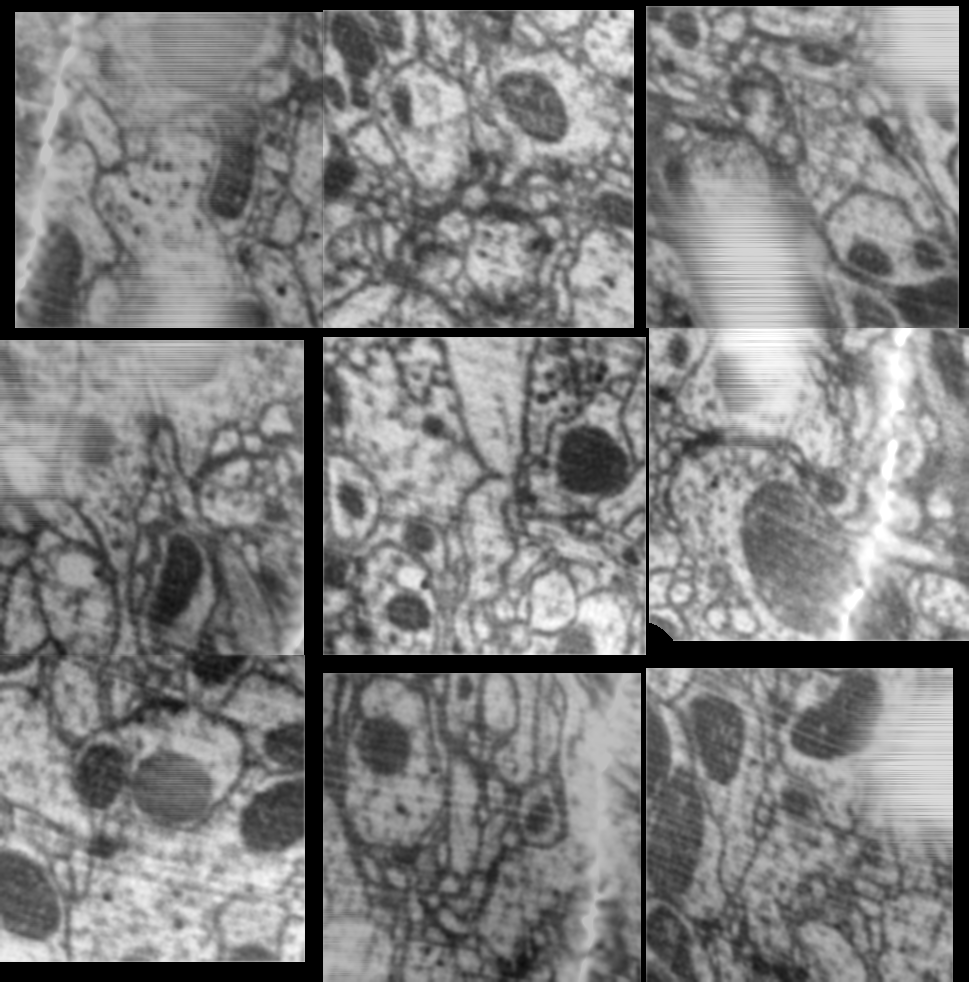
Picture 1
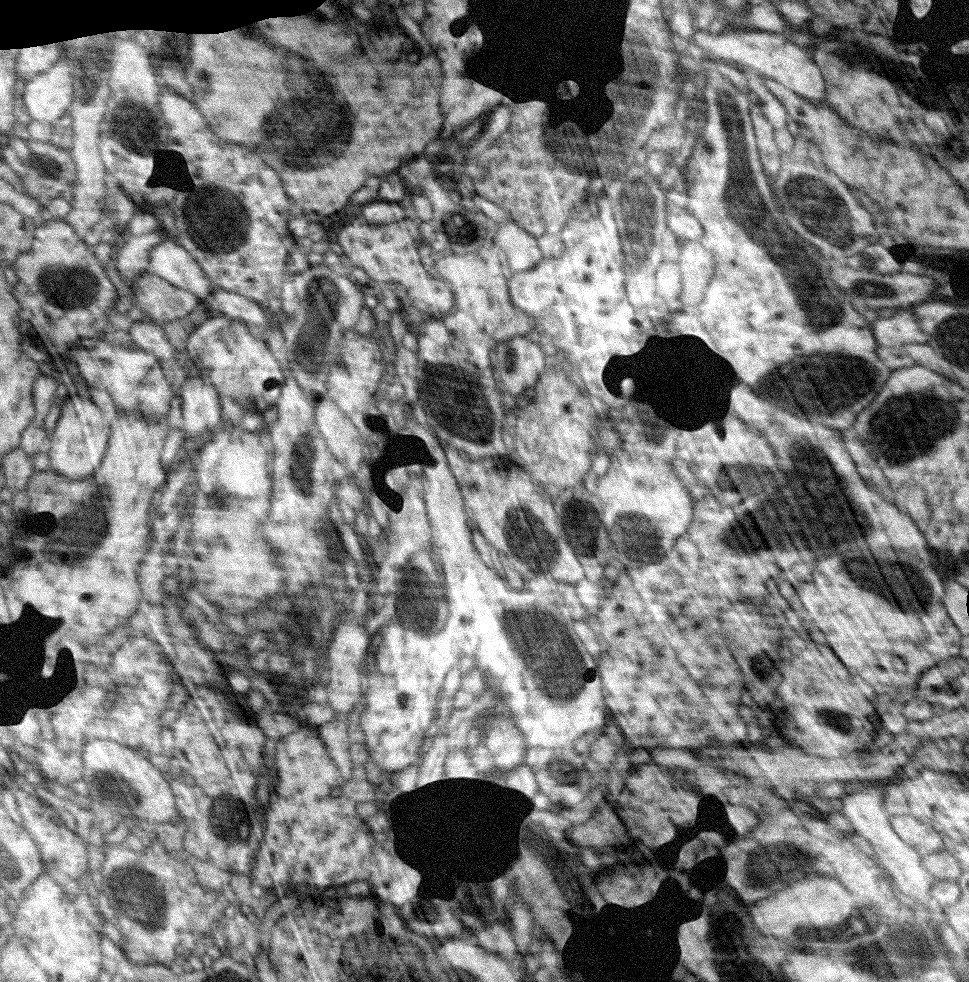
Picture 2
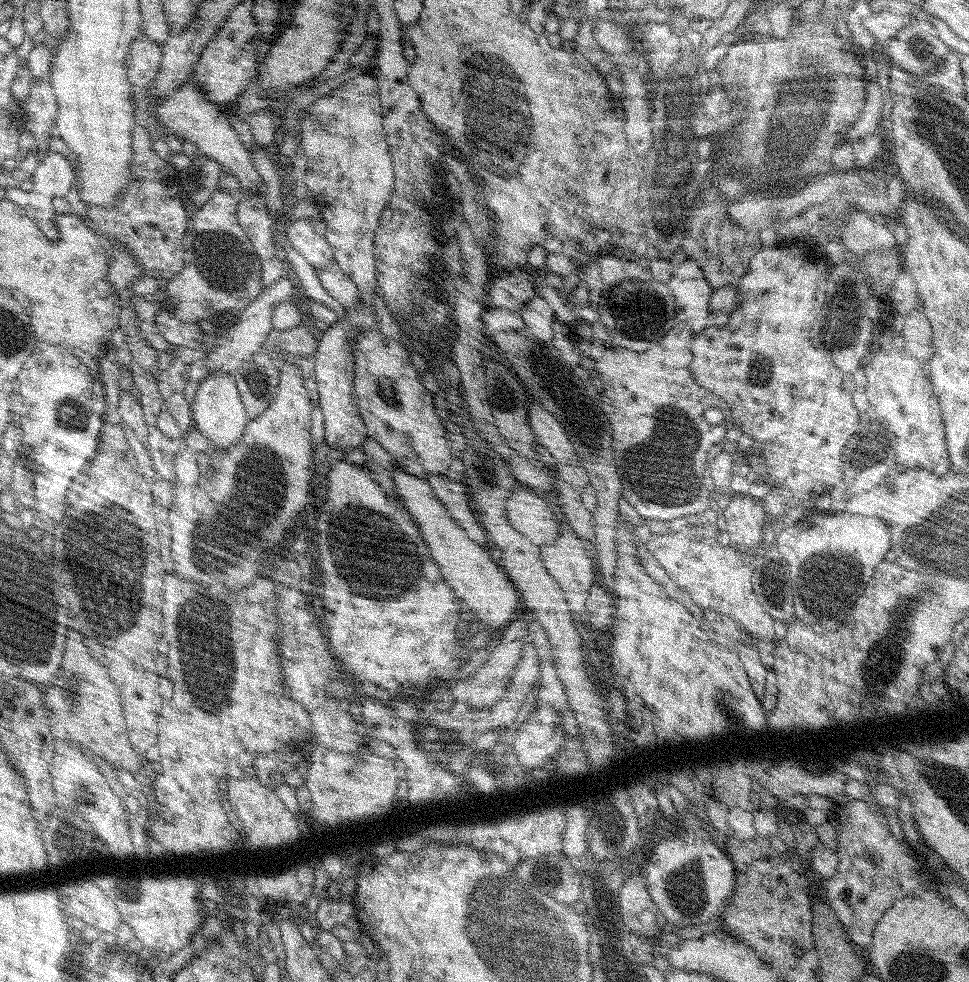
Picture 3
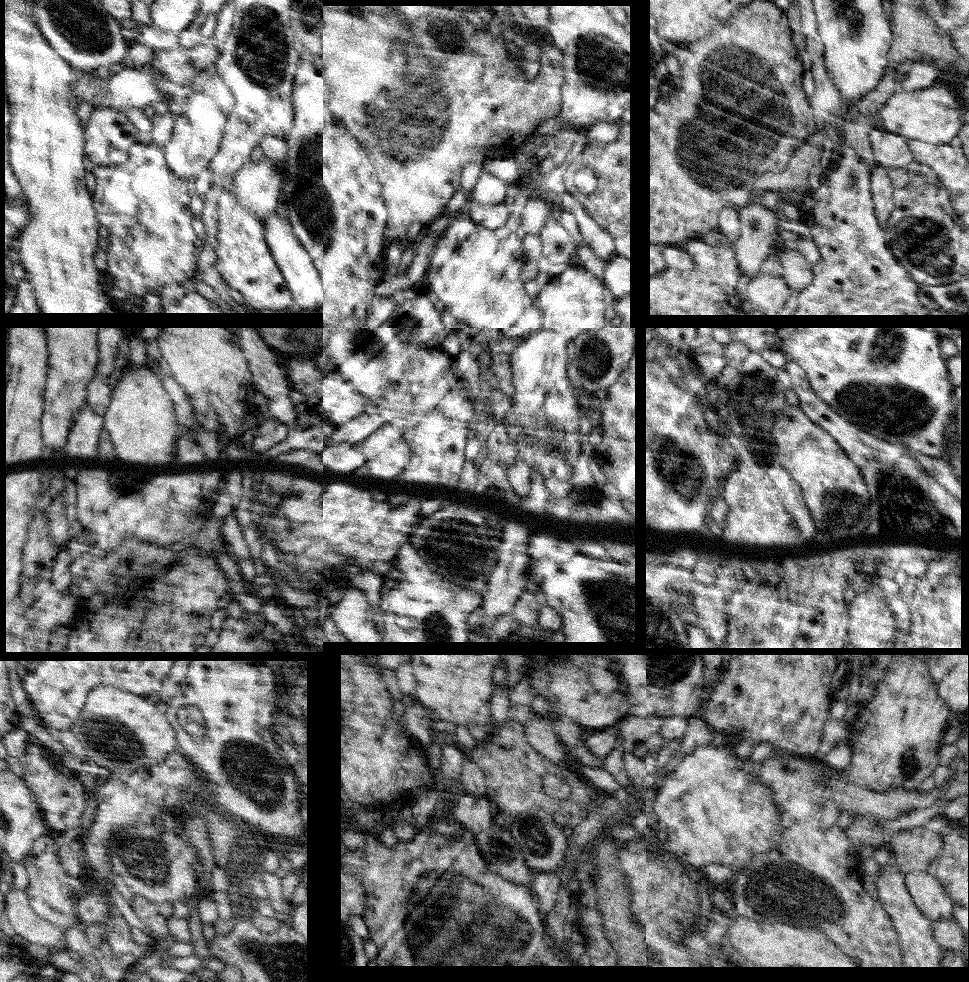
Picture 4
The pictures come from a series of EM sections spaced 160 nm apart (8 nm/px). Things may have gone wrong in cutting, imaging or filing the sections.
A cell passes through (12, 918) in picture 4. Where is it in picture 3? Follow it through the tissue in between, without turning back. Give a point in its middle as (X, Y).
(90, 903)

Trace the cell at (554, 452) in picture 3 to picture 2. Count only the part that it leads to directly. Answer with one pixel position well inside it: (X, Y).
(556, 690)

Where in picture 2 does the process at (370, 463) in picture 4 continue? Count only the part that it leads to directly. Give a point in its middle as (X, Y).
(340, 434)

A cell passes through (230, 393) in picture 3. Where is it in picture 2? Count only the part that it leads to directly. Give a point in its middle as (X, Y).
(81, 438)

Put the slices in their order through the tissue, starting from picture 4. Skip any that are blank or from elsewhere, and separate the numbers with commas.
4, 2, 1, 3

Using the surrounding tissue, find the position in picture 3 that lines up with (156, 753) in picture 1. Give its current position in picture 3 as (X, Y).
(811, 556)

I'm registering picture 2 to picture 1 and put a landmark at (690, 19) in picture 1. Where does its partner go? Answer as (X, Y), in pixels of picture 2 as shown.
(568, 755)

